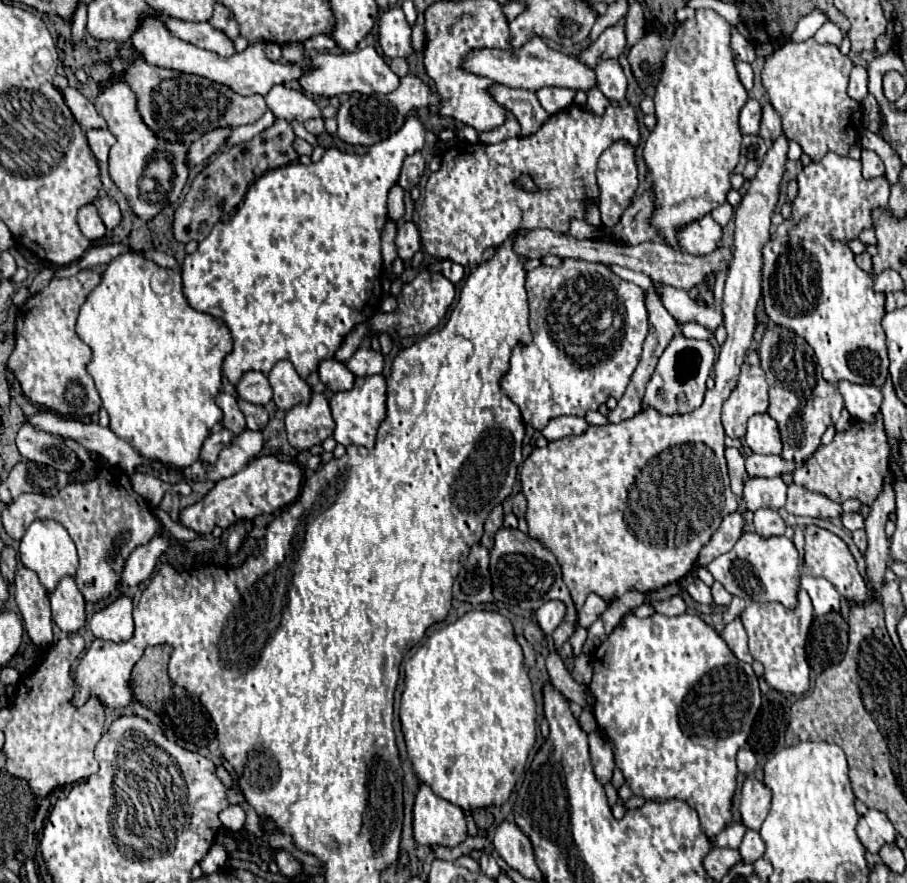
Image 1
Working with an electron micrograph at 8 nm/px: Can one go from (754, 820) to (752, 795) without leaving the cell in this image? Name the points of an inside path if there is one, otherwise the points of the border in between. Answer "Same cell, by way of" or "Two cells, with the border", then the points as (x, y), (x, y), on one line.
Same cell, by way of (749, 817)

